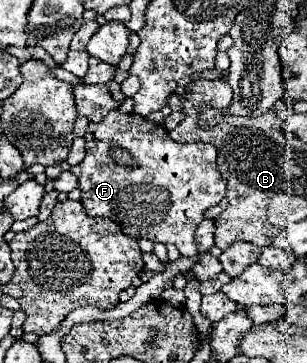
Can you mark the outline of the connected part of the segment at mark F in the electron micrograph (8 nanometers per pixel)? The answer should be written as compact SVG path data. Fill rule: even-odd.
M111 110L101 122L89 122L85 132L85 148L87 148L85 160L77 166L71 166L71 172L79 180L79 188L83 192L81 204L89 216L109 218L115 224L119 224L119 228L123 228L125 234L133 238L147 238L151 242L175 244L181 256L189 256L189 258L197 256L193 234L199 222L203 220L203 212L215 206L215 202L221 202L225 198L225 180L221 178L215 166L217 152L213 144L203 144L203 142L179 144L179 142L173 142L173 138L161 124L155 124L137 114L123 114L123 112ZM111 142L129 150L133 158L139 162L139 168L113 166L113 160L109 156Z

